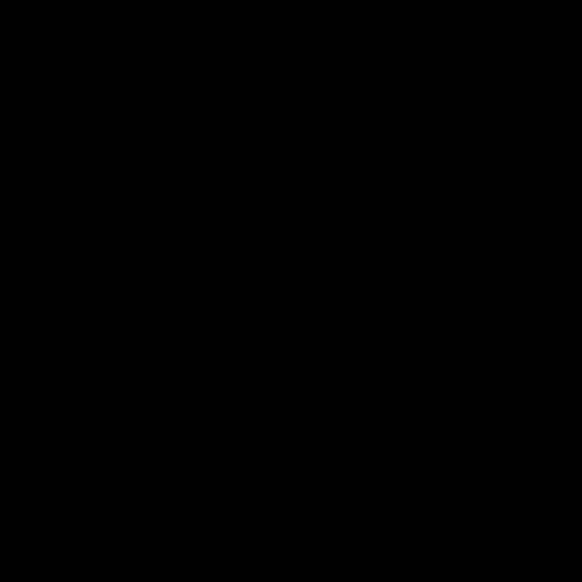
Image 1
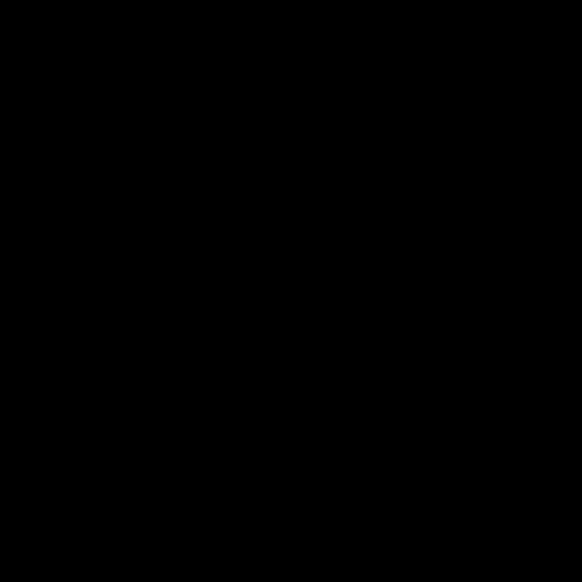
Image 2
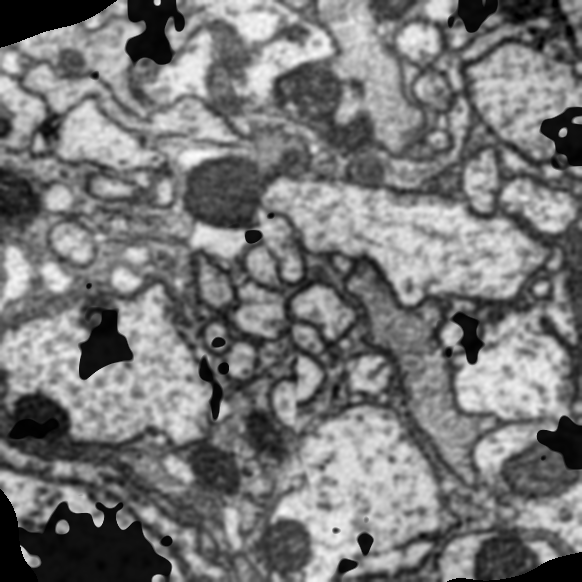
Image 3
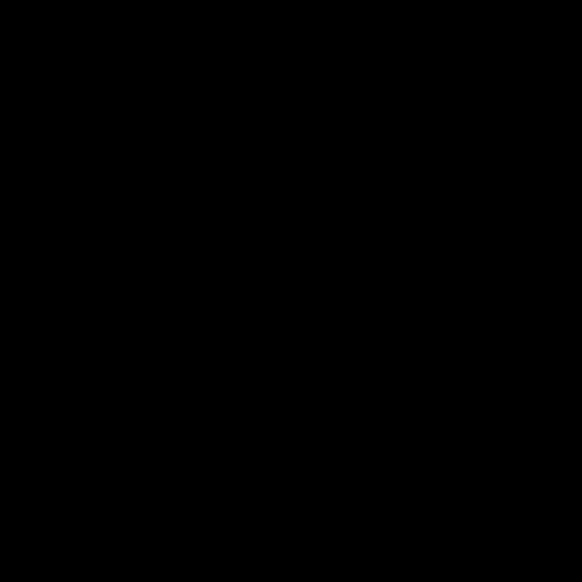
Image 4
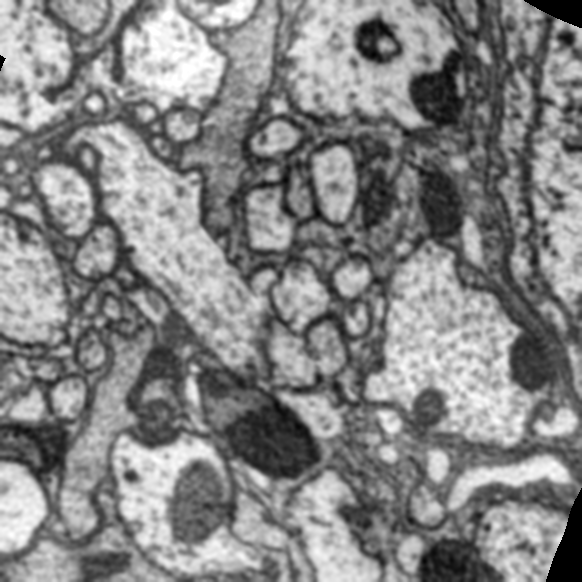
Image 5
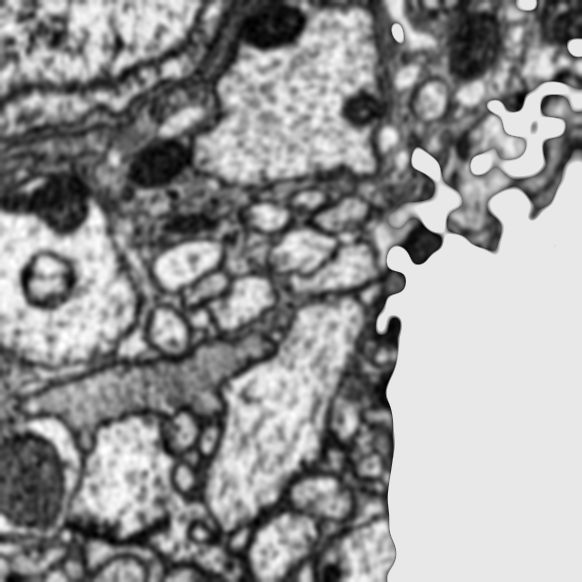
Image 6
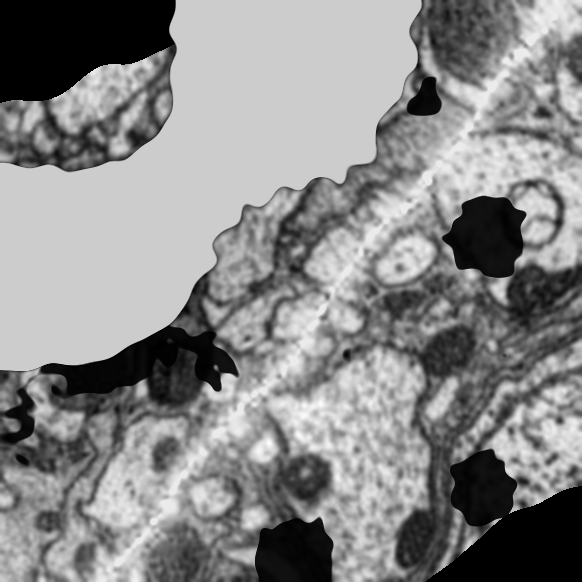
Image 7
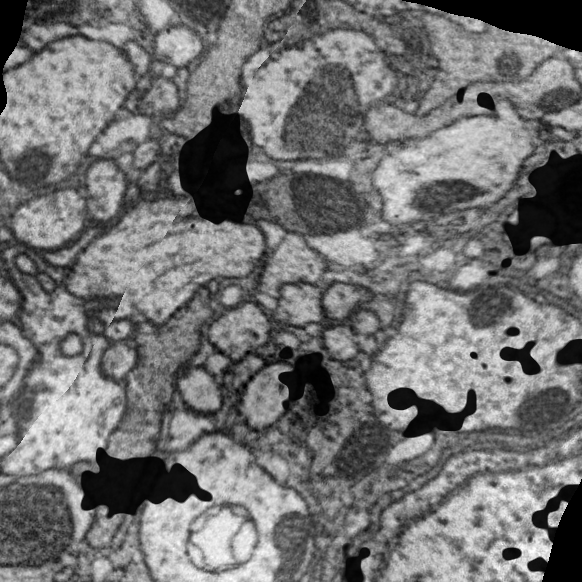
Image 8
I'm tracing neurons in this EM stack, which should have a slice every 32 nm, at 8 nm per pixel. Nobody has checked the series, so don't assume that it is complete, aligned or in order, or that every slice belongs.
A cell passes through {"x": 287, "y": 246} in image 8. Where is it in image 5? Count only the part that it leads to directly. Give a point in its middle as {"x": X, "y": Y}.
{"x": 293, "y": 366}

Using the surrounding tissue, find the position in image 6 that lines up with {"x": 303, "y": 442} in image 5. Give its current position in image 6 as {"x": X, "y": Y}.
{"x": 420, "y": 233}

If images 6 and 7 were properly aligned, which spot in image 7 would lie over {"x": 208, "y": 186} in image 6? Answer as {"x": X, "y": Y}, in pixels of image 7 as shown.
{"x": 402, "y": 338}

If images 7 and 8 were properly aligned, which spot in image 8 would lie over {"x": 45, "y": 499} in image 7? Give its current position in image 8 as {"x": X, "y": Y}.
{"x": 481, "y": 62}

